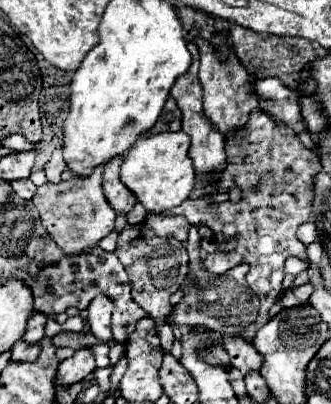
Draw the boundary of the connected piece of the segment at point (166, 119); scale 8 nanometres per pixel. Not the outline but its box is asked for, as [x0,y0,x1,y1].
[143,98,181,136]

